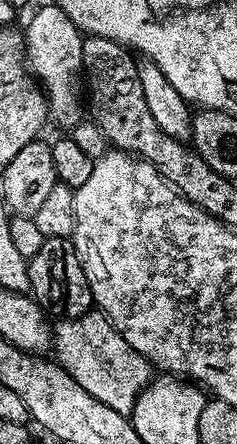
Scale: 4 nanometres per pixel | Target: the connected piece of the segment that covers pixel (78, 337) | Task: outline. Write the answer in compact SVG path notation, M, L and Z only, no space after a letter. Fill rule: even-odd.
M92 309L79 318L64 318L61 322L63 323L56 322L53 327L53 351L59 354L59 366L71 374L73 381L77 381L77 385L81 385L85 393L97 397L97 401L109 405L109 409L117 409L117 413L130 416L137 397L153 378L151 364L145 357L141 357L141 353L133 349L133 345L129 345L129 341L125 341L125 337L121 337L121 333L117 333L117 329L107 320L107 316L98 309Z

